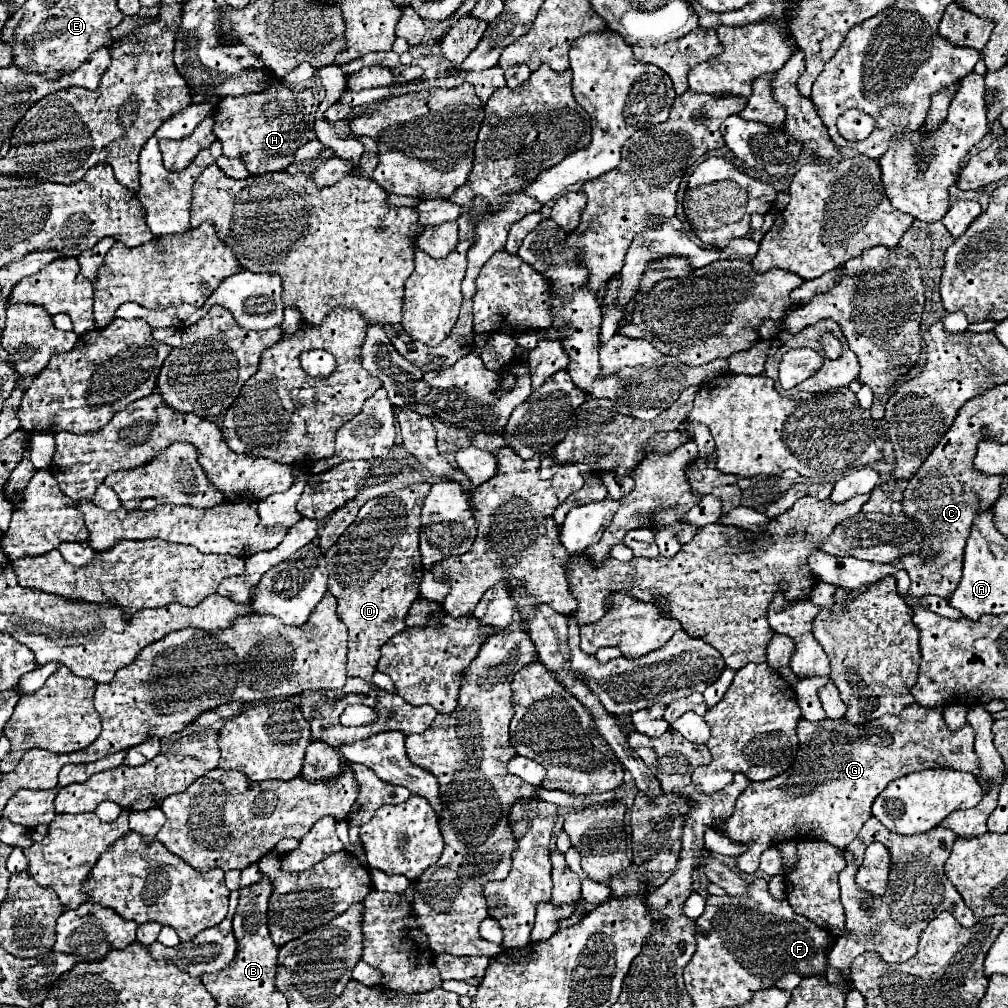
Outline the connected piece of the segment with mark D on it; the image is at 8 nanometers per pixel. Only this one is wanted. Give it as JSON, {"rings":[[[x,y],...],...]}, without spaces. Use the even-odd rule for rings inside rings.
{"rings":[[[413,484],[403,490],[373,498],[365,502],[355,518],[355,522],[345,530],[343,536],[325,552],[327,572],[329,572],[329,594],[337,600],[337,614],[347,624],[349,630],[349,652],[347,652],[347,676],[363,678],[373,686],[371,676],[377,670],[379,650],[395,634],[405,630],[405,616],[413,600],[419,594],[419,582],[423,578],[423,564],[419,554],[419,530],[421,530],[421,506],[429,494],[431,484]]]}

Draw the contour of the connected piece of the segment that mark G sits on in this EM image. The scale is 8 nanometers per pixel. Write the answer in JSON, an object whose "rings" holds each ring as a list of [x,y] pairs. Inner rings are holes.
{"rings":[[[911,704],[901,712],[901,716],[881,716],[861,728],[853,728],[845,724],[845,720],[823,720],[809,722],[801,720],[797,728],[799,736],[799,752],[793,766],[765,782],[751,782],[745,792],[737,798],[733,816],[721,824],[719,832],[747,844],[747,852],[737,858],[737,866],[743,868],[745,874],[753,874],[759,870],[759,856],[765,848],[781,844],[785,840],[825,840],[837,848],[847,848],[847,844],[857,836],[861,826],[871,818],[873,800],[887,788],[889,782],[907,776],[925,768],[953,768],[961,772],[971,772],[975,776],[981,774],[979,756],[973,750],[973,728],[965,724],[965,728],[957,732],[949,732],[939,708],[921,708],[919,704]]]}

